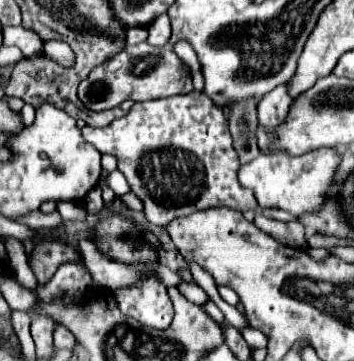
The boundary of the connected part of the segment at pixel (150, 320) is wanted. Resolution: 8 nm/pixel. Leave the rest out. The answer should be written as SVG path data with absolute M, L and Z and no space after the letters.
M148 277L128 289L114 291L118 305L124 315L138 319L142 325L154 329L166 329L172 323L174 309L166 287L156 281L156 277Z

